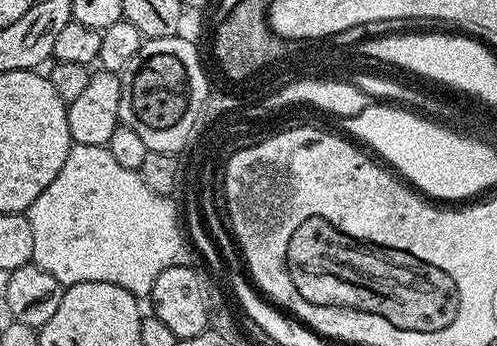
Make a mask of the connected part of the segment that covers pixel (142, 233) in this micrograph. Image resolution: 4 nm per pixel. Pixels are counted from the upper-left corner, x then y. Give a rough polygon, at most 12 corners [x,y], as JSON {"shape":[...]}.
{"shape":[[73,143],[28,206],[65,287],[151,296],[188,263],[175,198]]}

